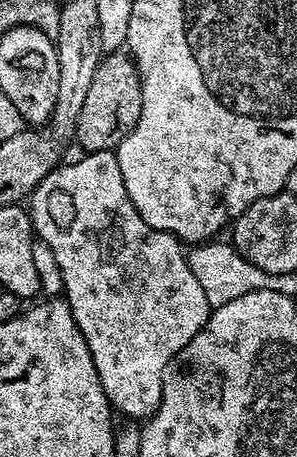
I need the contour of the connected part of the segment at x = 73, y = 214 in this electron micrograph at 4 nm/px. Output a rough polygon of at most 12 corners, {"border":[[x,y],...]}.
{"border":[[114,150],[29,198],[116,412],[148,418],[209,320]]}

